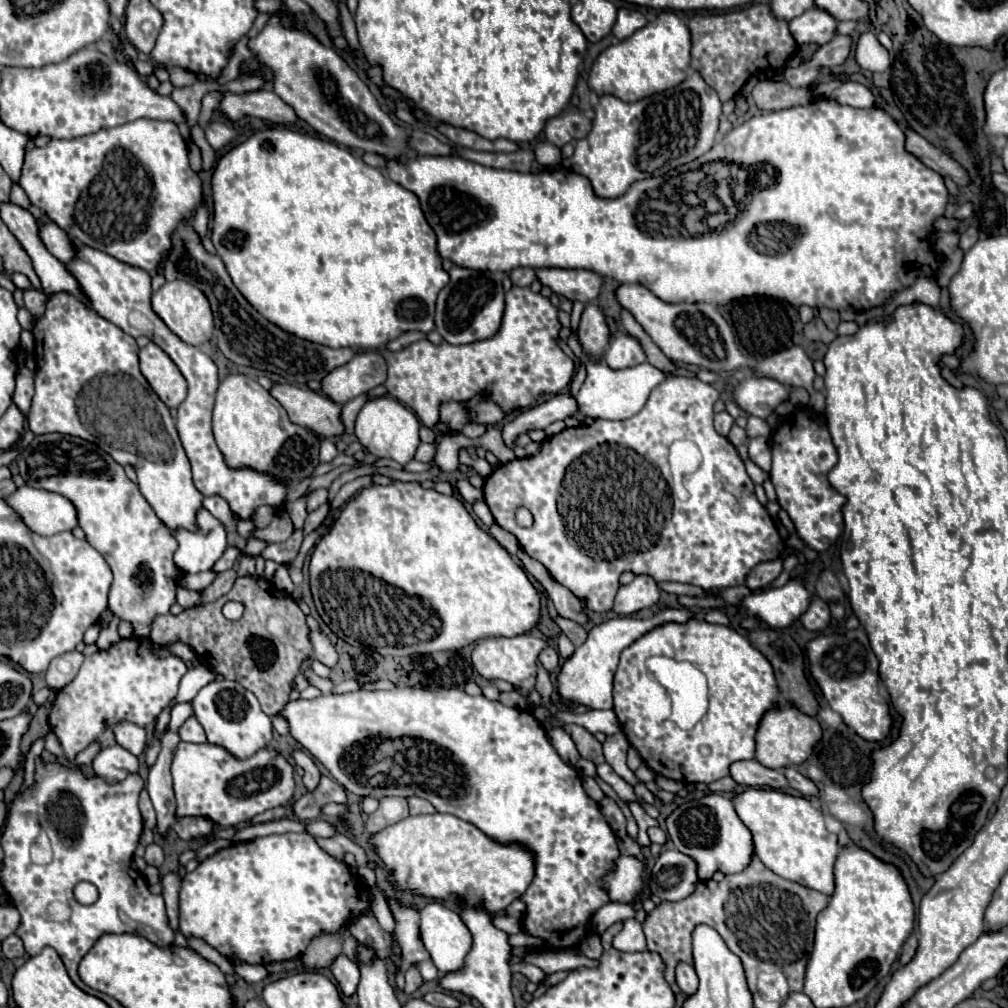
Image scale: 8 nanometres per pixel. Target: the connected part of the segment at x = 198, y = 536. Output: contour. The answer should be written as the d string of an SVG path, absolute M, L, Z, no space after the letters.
M198 509L196 527L198 527L196 531L188 529L172 531L174 539L178 541L174 563L182 573L212 571L214 563L228 549L226 527L208 509Z

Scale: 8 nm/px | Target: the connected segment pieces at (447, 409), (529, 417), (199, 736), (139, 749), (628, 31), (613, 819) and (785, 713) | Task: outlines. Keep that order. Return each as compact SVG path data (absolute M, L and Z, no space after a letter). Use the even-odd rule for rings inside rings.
M452 403L440 407L440 419L450 425L452 431L460 431L468 423L468 413L464 409L464 403Z
M560 393L554 395L540 405L534 405L526 409L524 413L518 413L510 423L504 425L502 437L508 447L514 447L516 435L526 433L530 429L546 429L554 421L562 421L566 417L572 417L578 413L578 403L572 393Z
M194 715L180 727L180 739L186 743L206 743L206 733Z
M116 725L116 741L120 747L130 751L132 755L140 755L146 749L146 731L138 725Z
M622 7L622 9L618 9L618 19L616 19L612 33L618 39L628 39L634 31L638 31L644 25L646 25L646 17L640 11Z
M604 797L604 799L600 801L600 809L602 809L602 813L604 813L608 825L612 827L612 831L614 831L616 835L626 835L626 819L624 819L620 807L618 807L610 797Z
M780 705L778 709L768 711L756 733L756 761L768 769L784 769L790 765L802 765L814 751L814 747L822 741L822 729L816 719L804 717L804 713L796 713L796 709L788 709L788 705Z

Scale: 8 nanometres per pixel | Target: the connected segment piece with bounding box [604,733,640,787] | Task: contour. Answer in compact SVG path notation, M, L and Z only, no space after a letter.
M614 733L614 735L608 735L606 741L604 741L604 757L606 757L606 763L626 781L630 783L632 787L636 787L640 781L638 777L626 767L626 751L628 751L628 739L622 735L622 733Z

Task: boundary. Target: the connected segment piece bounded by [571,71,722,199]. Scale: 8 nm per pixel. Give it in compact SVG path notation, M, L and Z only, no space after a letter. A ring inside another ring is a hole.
M696 71L670 93L636 103L624 103L614 95L604 95L594 107L588 139L576 143L571 157L572 171L586 175L596 195L606 199L620 197L634 181L664 175L710 151L718 133L720 115L722 101L718 93ZM650 135L656 135L658 141L648 141Z

